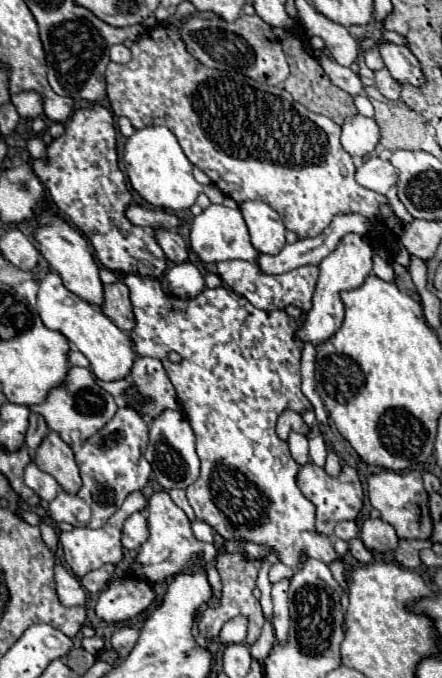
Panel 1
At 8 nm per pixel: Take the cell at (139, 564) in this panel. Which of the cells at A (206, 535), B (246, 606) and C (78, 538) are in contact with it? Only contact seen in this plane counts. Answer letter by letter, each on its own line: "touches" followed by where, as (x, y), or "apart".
A: touches (195, 535)
B: touches (216, 556)
C: touches (146, 503)

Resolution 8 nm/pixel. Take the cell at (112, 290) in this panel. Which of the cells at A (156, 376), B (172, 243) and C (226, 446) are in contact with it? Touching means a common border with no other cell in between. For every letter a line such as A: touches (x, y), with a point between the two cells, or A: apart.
A: apart
B: apart
C: touches (130, 302)

